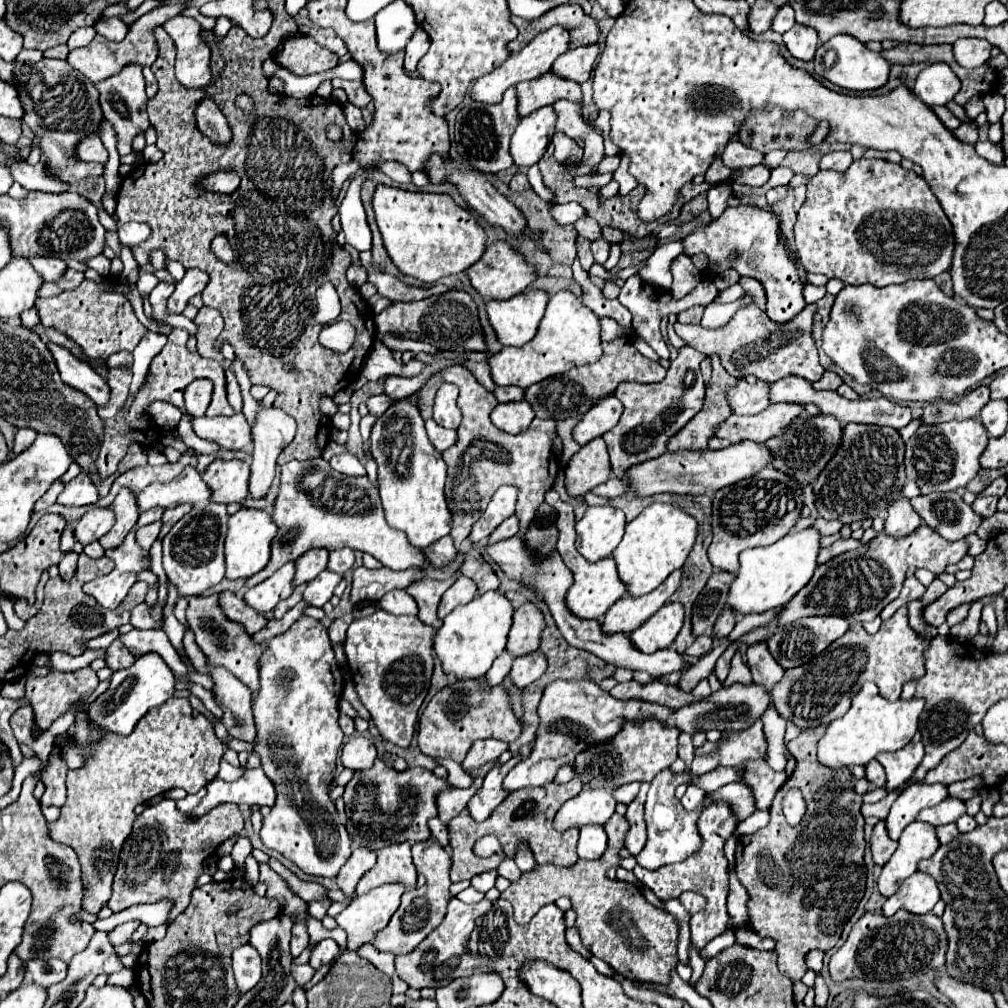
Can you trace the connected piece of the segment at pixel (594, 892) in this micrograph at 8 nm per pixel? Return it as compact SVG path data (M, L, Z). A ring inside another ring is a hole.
M614 814L606 822L608 848L598 860L582 862L574 866L554 866L552 862L536 864L530 872L524 872L520 880L512 882L500 898L508 900L514 908L518 924L528 924L542 906L556 902L560 896L572 900L572 908L578 912L576 924L580 928L582 944L598 958L608 962L618 974L628 980L642 980L650 984L668 984L670 972L678 964L678 934L680 926L676 916L646 902L642 892L628 882L608 880L606 872L620 864L620 850L624 848L626 832L630 824L624 816Z

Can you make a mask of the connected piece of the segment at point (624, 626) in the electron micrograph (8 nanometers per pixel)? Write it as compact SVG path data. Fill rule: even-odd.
M682 568L674 570L674 574L670 574L670 578L662 582L662 586L658 586L658 590L652 590L650 594L644 594L642 598L630 598L630 594L622 596L606 612L602 630L606 630L606 634L634 632L636 628L640 628L640 624L644 624L670 600L670 596L678 590L680 580L682 580Z

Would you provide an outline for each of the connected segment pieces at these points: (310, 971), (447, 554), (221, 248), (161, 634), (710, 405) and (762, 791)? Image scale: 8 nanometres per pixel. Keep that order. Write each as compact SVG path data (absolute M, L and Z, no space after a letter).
M302 964L302 966L292 966L292 976L296 978L296 982L300 986L304 986L306 982L310 982L310 978L314 976L314 968L310 964Z
M450 536L440 538L438 542L434 542L434 546L428 546L422 552L426 554L426 558L430 558L430 564L434 564L434 566L444 566L444 564L452 562L456 556L456 548L454 548Z
M218 234L218 236L212 240L210 250L212 250L214 256L216 256L218 260L222 260L224 264L234 264L234 262L236 262L234 250L232 250L232 246L230 246L230 242L228 242L228 238L226 238L224 234Z
M132 630L119 636L120 642L128 648L128 650L136 650L140 654L146 654L146 652L158 652L164 662L174 670L178 682L184 682L184 684L190 684L188 680L188 670L186 666L182 664L178 652L174 650L174 646L170 644L168 636L164 630Z
M714 362L712 364L712 382L706 388L706 400L702 410L678 432L670 438L668 450L704 450L708 438L714 434L714 426L732 416L732 408L726 402L726 392L732 386L724 386L724 368Z
M758 720L758 722L754 722L754 726L750 726L748 730L726 734L726 740L720 742L720 746L718 746L716 752L710 752L710 754L704 756L695 756L691 764L691 772L696 776L702 776L702 774L710 772L712 768L716 768L718 765L742 767L744 770L742 782L746 782L746 784L754 790L758 810L766 810L766 808L772 804L774 794L778 792L778 788L786 782L788 774L786 774L785 770L781 772L772 770L770 766L762 760L764 750L766 750L766 736L764 736L764 728L762 728L762 720Z

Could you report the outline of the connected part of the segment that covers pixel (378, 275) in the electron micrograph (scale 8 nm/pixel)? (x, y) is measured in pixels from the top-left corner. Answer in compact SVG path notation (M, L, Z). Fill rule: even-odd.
M372 268L368 270L368 282L378 288L378 294L386 296L392 302L398 302L398 300L414 302L414 300L422 300L428 296L438 296L438 294L444 294L450 290L444 284L434 284L428 288L412 288L412 286L406 286L404 282L400 282L398 278L384 274L384 272L374 272Z

